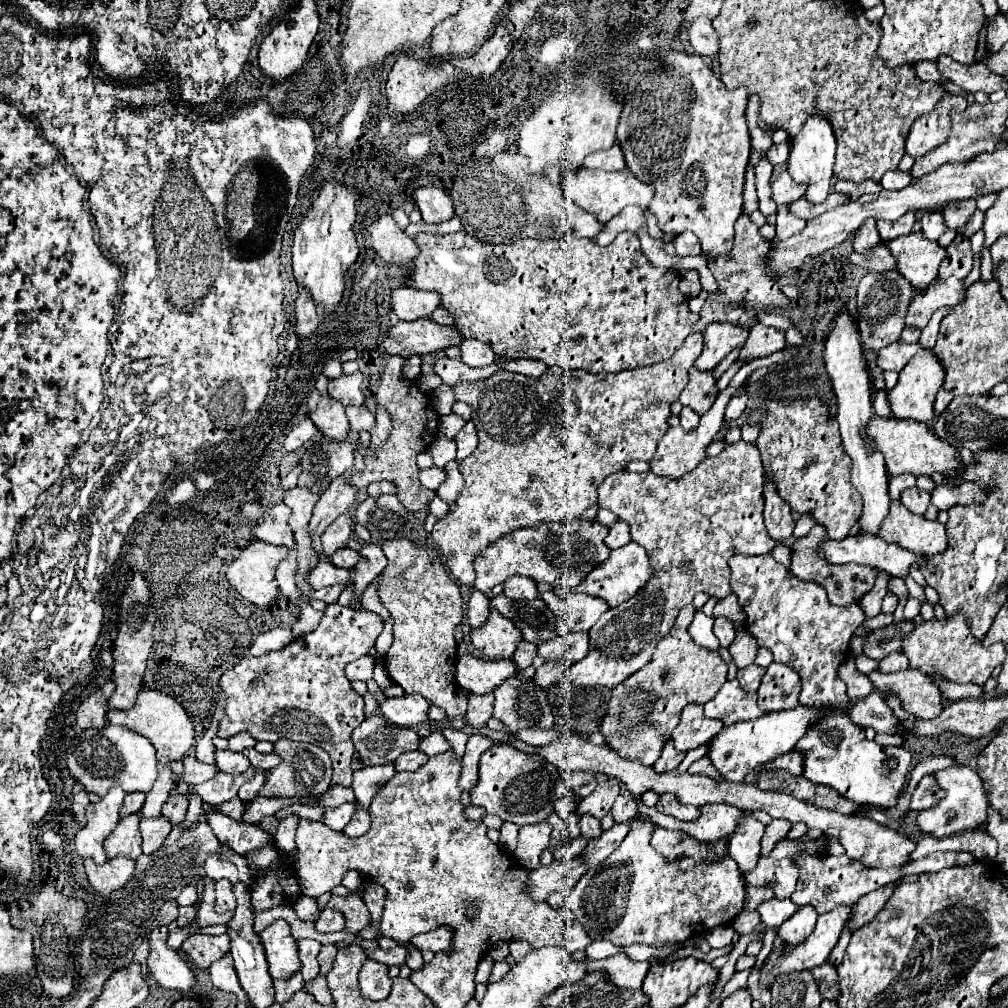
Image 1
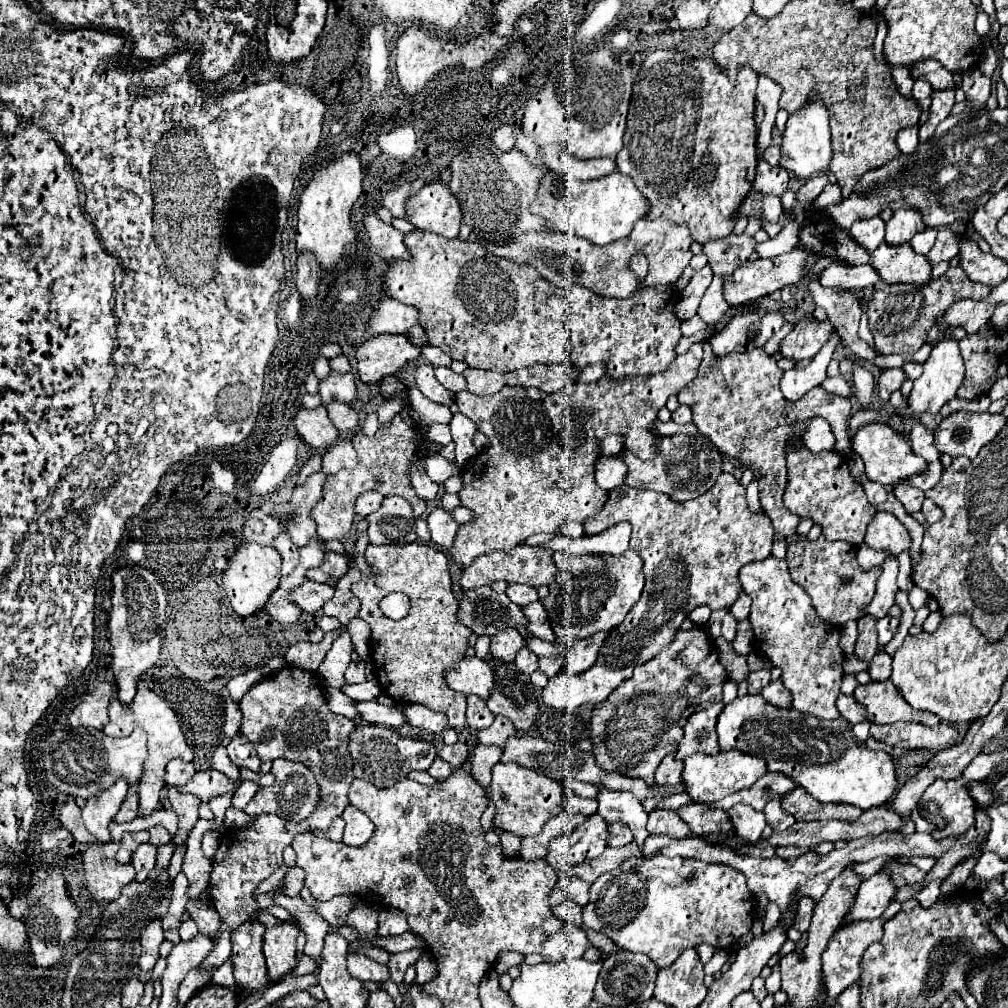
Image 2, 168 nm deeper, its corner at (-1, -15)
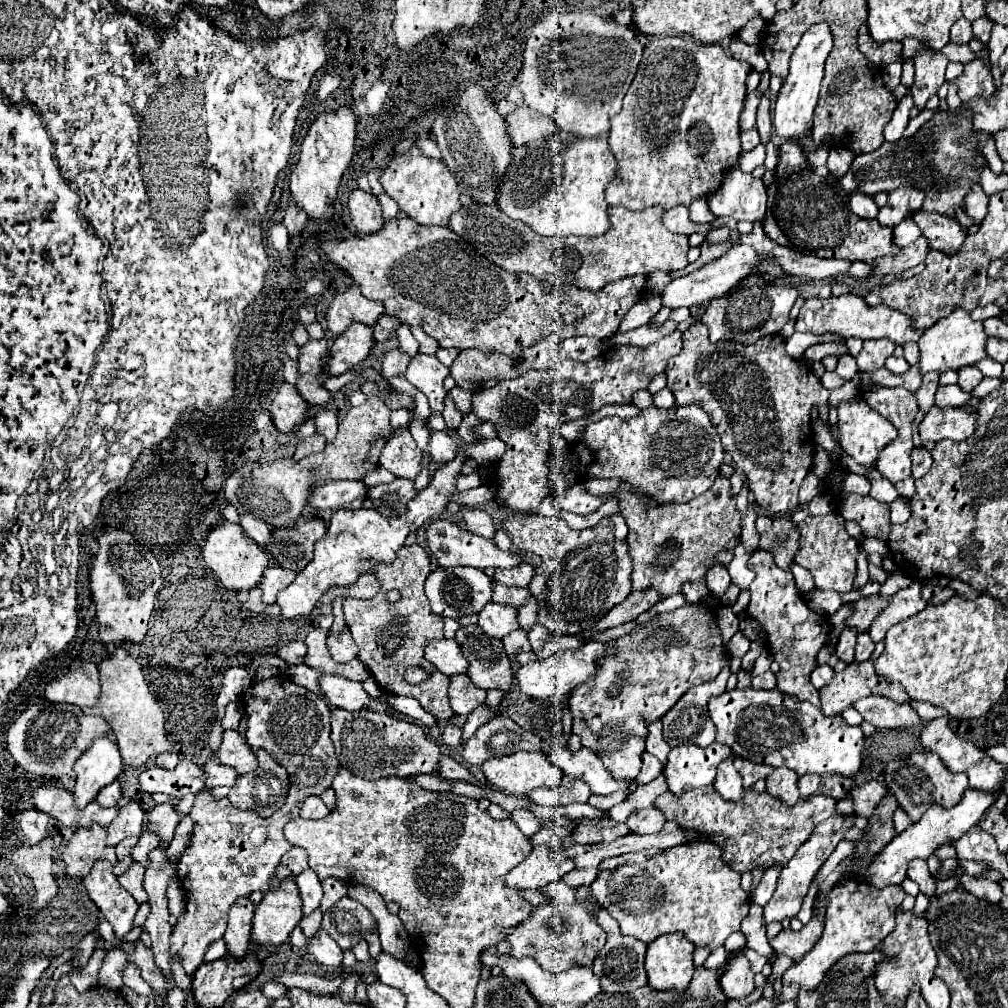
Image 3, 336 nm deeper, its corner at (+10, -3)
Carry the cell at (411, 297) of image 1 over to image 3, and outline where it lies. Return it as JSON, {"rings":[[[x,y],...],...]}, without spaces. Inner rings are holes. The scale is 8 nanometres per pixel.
{"rings":[[[352,285],[346,293],[336,295],[328,313],[328,331],[340,335],[352,323],[374,325],[384,315],[384,305],[380,301],[372,301],[360,293],[358,285]]]}

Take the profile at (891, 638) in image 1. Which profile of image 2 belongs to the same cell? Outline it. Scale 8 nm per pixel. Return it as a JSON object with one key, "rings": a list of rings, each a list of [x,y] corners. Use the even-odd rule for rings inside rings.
{"rings":[[[845,655],[845,673],[859,673],[859,671],[867,671],[869,669],[869,663],[857,659],[855,655]]]}

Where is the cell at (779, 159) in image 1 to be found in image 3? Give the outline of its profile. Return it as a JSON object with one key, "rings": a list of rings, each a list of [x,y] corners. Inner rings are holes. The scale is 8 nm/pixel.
{"rings":[[[752,129],[752,131],[748,131],[748,133],[742,131],[740,141],[742,141],[742,151],[752,151],[756,145],[760,145],[760,135],[758,135],[756,129]]]}

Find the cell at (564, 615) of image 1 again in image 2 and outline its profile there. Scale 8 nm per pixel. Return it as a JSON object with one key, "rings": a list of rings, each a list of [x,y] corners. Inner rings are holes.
{"rings":[[[537,601],[537,603],[529,603],[529,607],[523,607],[523,615],[527,619],[527,629],[529,633],[549,641],[549,643],[555,643],[555,633],[547,621],[547,615],[545,615],[545,609],[543,605]]]}

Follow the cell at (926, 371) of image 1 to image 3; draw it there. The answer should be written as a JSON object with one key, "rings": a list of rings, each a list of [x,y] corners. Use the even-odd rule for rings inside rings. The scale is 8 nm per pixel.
{"rings":[[[956,309],[954,313],[950,313],[948,317],[936,321],[930,329],[924,331],[924,335],[918,341],[920,359],[918,359],[916,367],[922,375],[926,375],[930,371],[944,373],[948,369],[960,371],[962,367],[976,365],[978,361],[988,357],[986,355],[986,341],[988,341],[988,335],[982,329],[982,321],[974,321],[974,319],[970,319],[968,311]]]}

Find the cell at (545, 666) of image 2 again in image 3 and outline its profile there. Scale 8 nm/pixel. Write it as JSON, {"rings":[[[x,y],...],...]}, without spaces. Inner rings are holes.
{"rings":[[[534,625],[534,629],[528,633],[528,639],[530,639],[530,645],[532,645],[532,653],[540,655],[542,647],[550,639],[550,631],[546,631],[546,627],[542,627],[542,625]]]}

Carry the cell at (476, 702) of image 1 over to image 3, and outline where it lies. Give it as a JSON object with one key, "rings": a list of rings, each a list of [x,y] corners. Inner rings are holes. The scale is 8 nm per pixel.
{"rings":[[[468,675],[452,677],[448,697],[450,697],[450,707],[454,709],[456,715],[468,715],[476,707],[486,703],[486,691],[474,687],[474,683],[470,683]]]}

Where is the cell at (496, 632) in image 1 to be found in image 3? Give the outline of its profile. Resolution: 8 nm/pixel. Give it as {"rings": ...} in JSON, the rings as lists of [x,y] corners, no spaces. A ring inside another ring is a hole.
{"rings":[[[490,603],[490,607],[484,607],[478,615],[478,627],[488,635],[502,639],[510,635],[512,631],[518,629],[516,621],[516,611],[512,607],[500,605],[500,603]]]}

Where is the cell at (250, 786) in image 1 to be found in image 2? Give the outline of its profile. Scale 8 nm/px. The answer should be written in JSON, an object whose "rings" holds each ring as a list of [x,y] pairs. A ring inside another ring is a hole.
{"rings":[[[243,781],[241,783],[241,787],[233,793],[233,807],[237,807],[237,809],[243,809],[251,799],[253,799],[253,795],[257,793],[257,783],[249,783],[249,781]]]}

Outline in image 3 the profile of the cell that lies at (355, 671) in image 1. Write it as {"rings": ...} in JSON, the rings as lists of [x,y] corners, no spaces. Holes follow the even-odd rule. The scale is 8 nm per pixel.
{"rings":[[[348,629],[340,635],[328,635],[328,651],[336,663],[350,663],[358,655],[358,647]]]}

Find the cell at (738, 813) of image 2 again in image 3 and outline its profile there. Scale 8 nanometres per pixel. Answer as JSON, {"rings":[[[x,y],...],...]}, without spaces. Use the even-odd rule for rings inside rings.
{"rings":[[[724,763],[718,767],[718,779],[714,781],[714,789],[718,795],[726,801],[742,801],[744,799],[744,787],[742,787],[742,777],[738,771],[732,767],[732,763]]]}

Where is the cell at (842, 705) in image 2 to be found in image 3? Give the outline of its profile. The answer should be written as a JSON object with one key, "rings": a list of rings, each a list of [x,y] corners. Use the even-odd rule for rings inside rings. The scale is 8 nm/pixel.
{"rings":[[[820,665],[820,667],[816,667],[816,669],[814,669],[812,685],[814,685],[816,689],[822,689],[824,685],[828,685],[828,681],[830,681],[832,677],[834,677],[832,667],[828,667],[828,665]]]}

